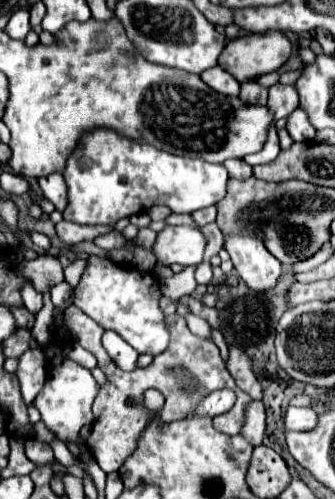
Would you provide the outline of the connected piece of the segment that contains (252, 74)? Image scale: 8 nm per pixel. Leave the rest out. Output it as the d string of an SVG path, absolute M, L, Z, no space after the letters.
M269 30L265 34L245 34L245 36L239 36L239 38L227 42L227 46L223 48L223 52L219 56L219 66L225 68L229 74L233 74L239 82L247 82L247 80L255 80L267 72L279 70L289 60L291 48L293 46L283 32Z

